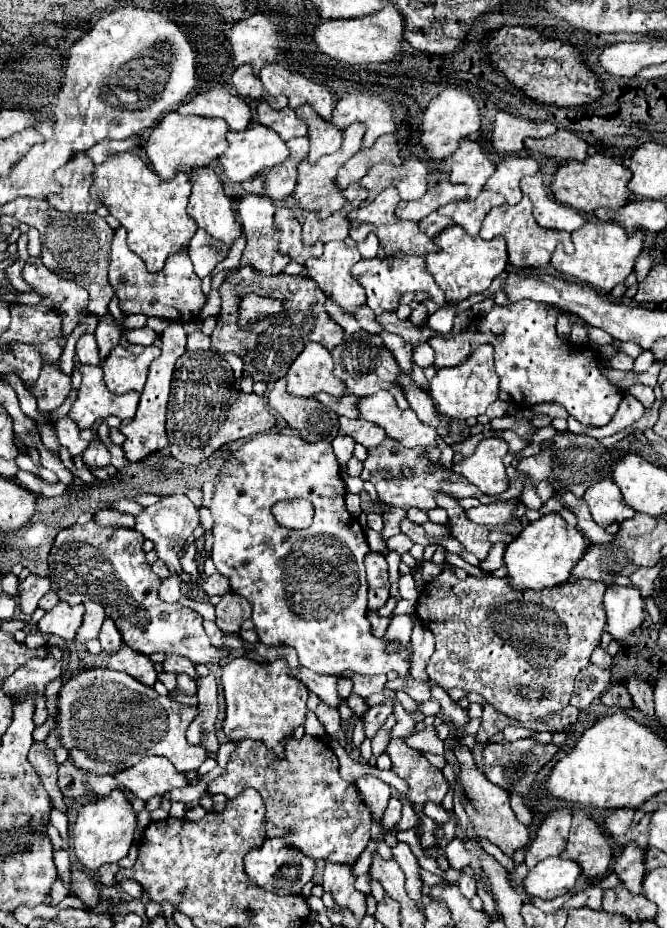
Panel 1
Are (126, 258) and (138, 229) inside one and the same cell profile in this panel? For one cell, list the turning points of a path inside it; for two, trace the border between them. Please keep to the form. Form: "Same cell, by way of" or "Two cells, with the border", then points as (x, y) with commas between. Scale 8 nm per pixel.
Two cells, with the border (121, 226), (126, 228), (127, 242), (130, 249), (144, 260), (148, 271), (161, 271), (165, 268), (167, 258), (170, 257)

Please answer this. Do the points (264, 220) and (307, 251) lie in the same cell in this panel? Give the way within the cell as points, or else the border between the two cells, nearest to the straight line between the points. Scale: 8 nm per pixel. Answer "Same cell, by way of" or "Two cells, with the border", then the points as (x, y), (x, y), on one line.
Two cells, with the border (277, 209), (275, 220), (279, 228), (281, 228), (279, 240), (280, 253), (288, 254), (291, 260)

